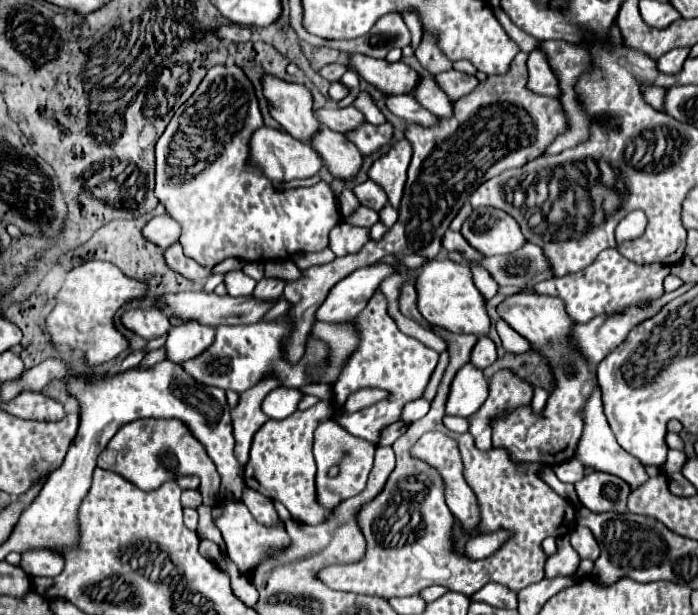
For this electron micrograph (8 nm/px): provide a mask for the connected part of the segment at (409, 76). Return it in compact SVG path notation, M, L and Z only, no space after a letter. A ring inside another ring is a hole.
M351 55L349 65L367 83L375 85L379 91L387 95L413 95L415 87L419 85L419 73L403 61L389 63L385 59Z

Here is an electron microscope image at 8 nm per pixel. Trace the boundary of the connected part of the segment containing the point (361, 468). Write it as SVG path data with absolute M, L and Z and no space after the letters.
M327 419L320 423L314 432L313 454L317 466L315 475L317 501L325 509L333 509L341 501L355 497L365 489L367 475L373 467L375 445L371 445L365 439L359 439L355 435L349 435L335 419Z

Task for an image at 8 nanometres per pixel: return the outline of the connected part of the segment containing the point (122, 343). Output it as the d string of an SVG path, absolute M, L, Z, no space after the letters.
M87 261L71 269L63 287L53 295L53 309L45 317L45 333L53 345L67 345L83 351L87 365L103 365L129 349L129 341L113 323L115 313L127 303L147 295L147 283L131 279L107 261Z

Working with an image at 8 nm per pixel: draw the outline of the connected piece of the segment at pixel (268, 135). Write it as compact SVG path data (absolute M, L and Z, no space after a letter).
M259 127L251 135L251 145L249 145L249 165L257 167L263 171L263 175L271 181L291 181L291 179L303 179L303 177L313 177L321 167L319 155L313 151L311 145L299 143L291 135L279 129L271 127Z

